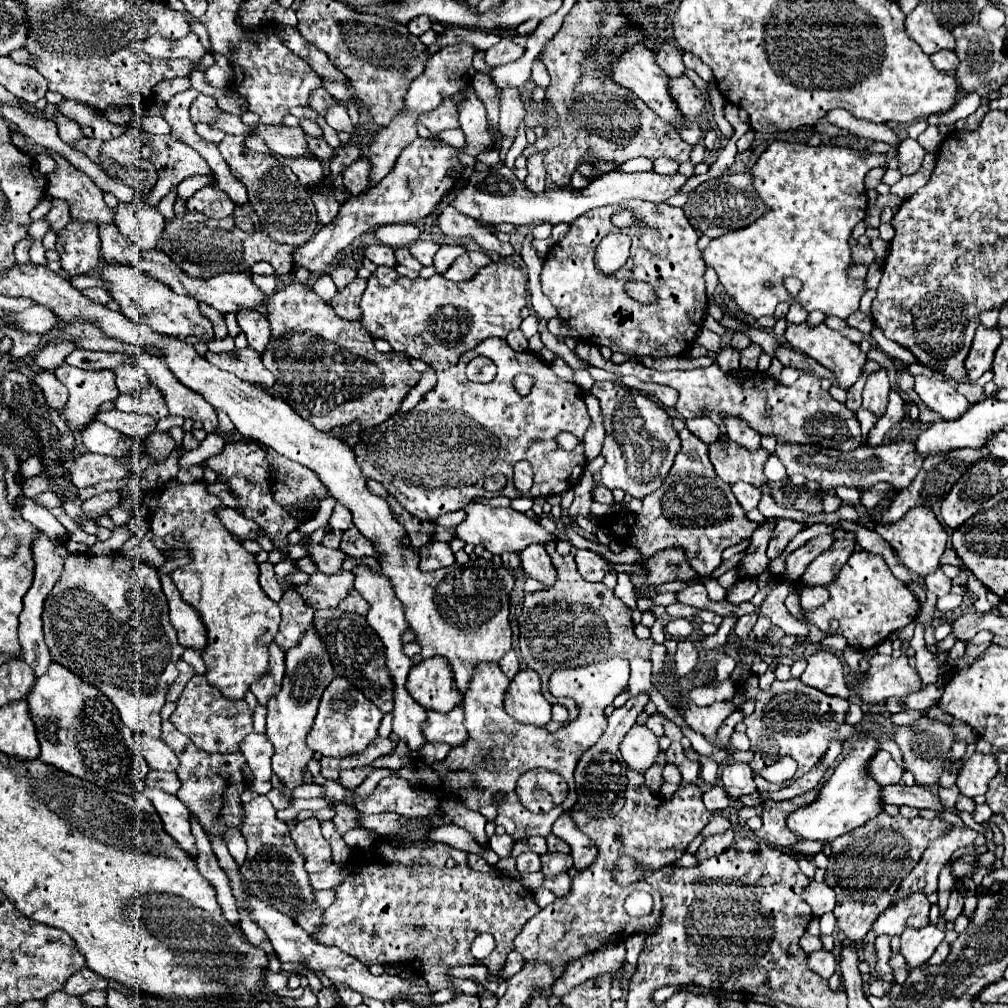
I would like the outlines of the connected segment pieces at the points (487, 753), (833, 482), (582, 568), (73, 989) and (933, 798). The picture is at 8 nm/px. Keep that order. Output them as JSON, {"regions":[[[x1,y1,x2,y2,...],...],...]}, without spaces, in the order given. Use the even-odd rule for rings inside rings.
{"regions":[[[609,658,609,660,603,660,603,662,595,662,595,664,589,664,589,666,577,666,577,668,565,668,565,670,557,670,555,674,552,674,549,680,549,690,557,698,569,697,575,700,577,704,577,710,579,710,579,716,569,722,567,726,559,728,557,732,549,732,549,730,535,730,531,726,525,726,517,720,513,720,505,708,503,708,503,702,505,702,505,696,507,696,507,688,509,688,509,678,501,672,499,664,479,664,477,666,477,672,473,674,473,680,469,684,469,690,463,698,463,710,465,710,465,728,467,728,467,734,469,738,453,748,445,760,441,762,433,762,433,764,427,764,425,760,413,760,411,766,405,766,405,768,399,768,399,770,389,770,389,768,373,768,373,772,363,780,361,786,355,788,355,792,359,796,371,796,373,790,375,790,375,784,377,780,385,778,385,776,401,776,403,780,407,780,409,784,413,784,413,788,419,788,419,790,427,790,427,792,433,792,433,790,451,790,451,796,457,798,459,802,463,802,469,810,479,810,481,806,489,804,493,800,493,792,499,790,503,792,507,798,505,798,505,804,499,808,499,814,495,818,495,824,503,826,507,830,507,834,513,838,513,840,521,840,521,838,531,838,531,836,547,836,551,832,551,826,553,822,567,810,573,808,573,804,577,802,577,794,575,794,575,782,573,782,573,772,575,772,575,766,581,758,581,754,591,748,599,738,601,734,605,732,607,728,607,716,603,714,603,708,609,706,617,694,625,692,627,690,627,680,629,680,629,662,625,658],[531,768,547,768,547,770,553,770,557,772,567,784,569,784,569,794,565,798,565,802,553,810,549,810,547,814,531,814,529,810,525,810,519,802,519,796,515,792,515,784,519,780,519,776,525,772,525,770,531,770],[427,774,437,774,437,786,433,784,433,790,427,786]],[[893,442,893,444,883,444,877,448,869,446,859,446,853,452,839,452,839,450,829,450,829,448,813,448,813,446,797,446,797,444,777,444,775,454,781,458,781,462,787,468,787,474,803,474,807,480,817,482,827,494,835,496,837,486,849,486,857,490,867,490,875,486,877,482,889,482,897,490,907,488,915,474,921,470,921,456,913,452,913,442]],[[579,548,575,552,575,562,577,562,577,570,581,572,581,576,589,582,601,582,603,576,609,572,609,562,593,550]],[[83,968,81,972,73,974,65,986,63,986,63,992,67,992,69,996,81,996,89,990,107,990,109,982,103,978,103,976,97,976,93,970,89,968]],[[891,784,883,786,881,790,884,804,897,806,915,806,917,809,943,810,943,804,939,804,939,798,935,792,927,790,925,786,915,784,913,786,902,786]]]}

